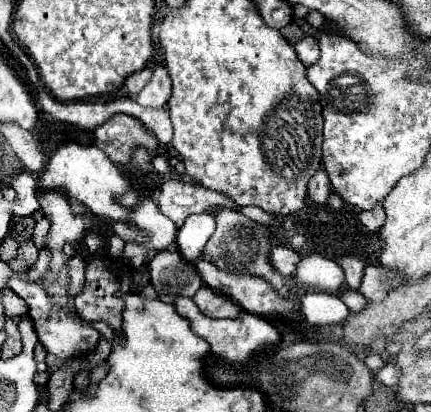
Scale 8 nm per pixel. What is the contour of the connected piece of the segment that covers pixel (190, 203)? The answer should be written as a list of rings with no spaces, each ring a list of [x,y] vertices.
[[[168,178],[160,186],[158,208],[164,216],[174,220],[176,226],[182,226],[186,216],[208,212],[214,206],[238,210],[236,202],[232,202],[226,194],[212,192],[194,182],[180,182],[176,178]]]

